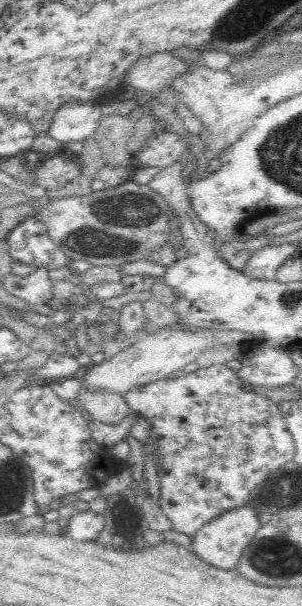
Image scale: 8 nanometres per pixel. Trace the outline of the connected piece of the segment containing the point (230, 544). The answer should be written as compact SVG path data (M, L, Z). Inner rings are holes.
M249 504L226 511L213 518L191 537L193 552L212 566L221 567L221 569L233 569L239 563L243 550L263 526L257 508L249 506Z

